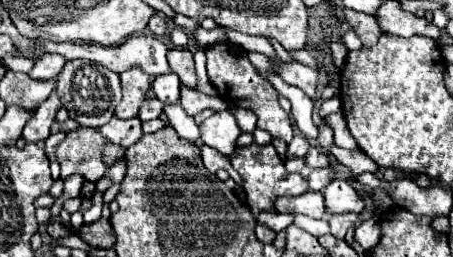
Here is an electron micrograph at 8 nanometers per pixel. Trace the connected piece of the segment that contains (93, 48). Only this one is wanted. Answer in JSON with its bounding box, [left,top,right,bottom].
[38,36,170,76]

